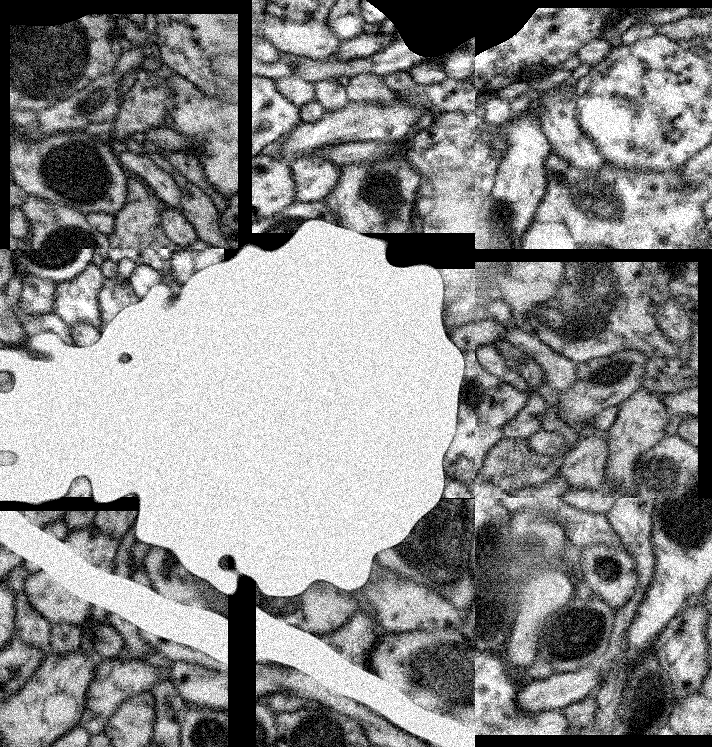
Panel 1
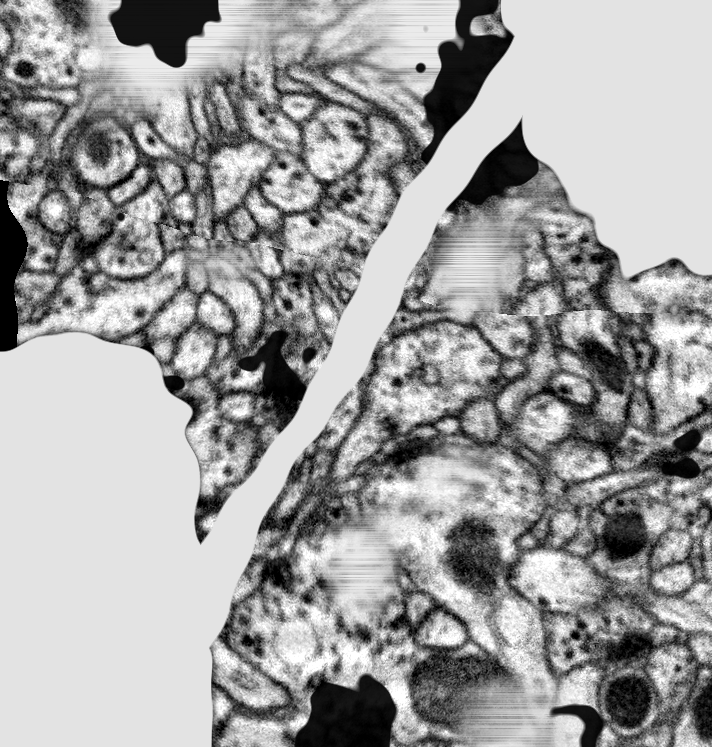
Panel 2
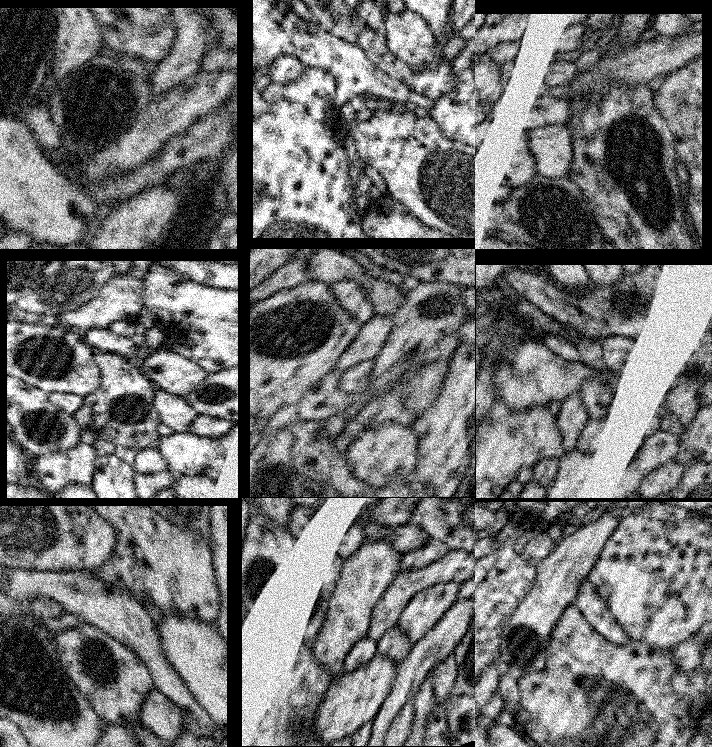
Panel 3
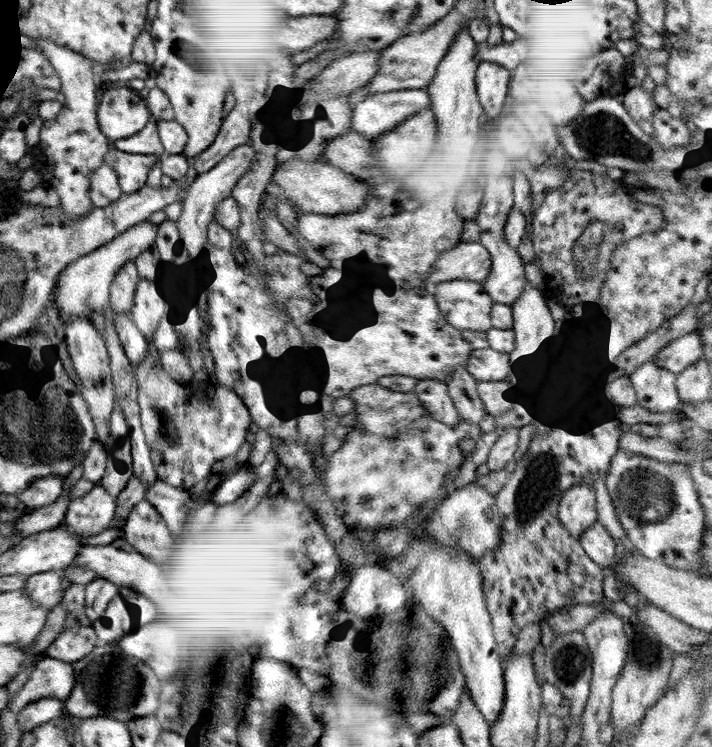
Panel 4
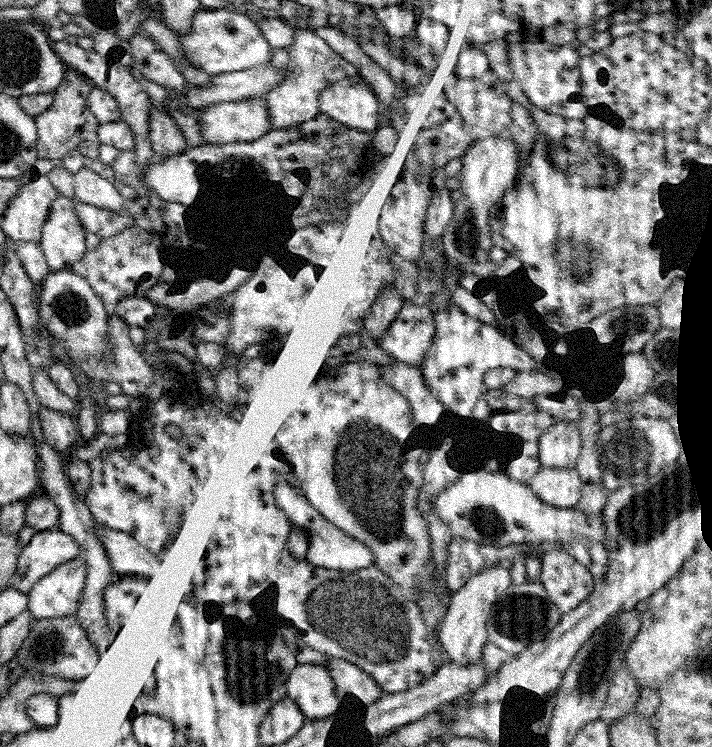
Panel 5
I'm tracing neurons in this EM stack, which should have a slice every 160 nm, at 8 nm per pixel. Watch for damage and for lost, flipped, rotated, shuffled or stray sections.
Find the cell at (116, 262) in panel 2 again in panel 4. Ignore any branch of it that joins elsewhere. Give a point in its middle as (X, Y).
(103, 190)

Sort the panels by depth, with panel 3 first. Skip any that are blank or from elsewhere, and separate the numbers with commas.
3, 1, 5, 2, 4

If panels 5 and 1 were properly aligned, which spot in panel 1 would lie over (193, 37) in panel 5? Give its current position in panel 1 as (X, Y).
(232, 142)

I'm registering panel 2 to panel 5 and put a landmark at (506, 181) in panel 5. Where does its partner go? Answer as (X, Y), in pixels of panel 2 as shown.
(575, 262)

